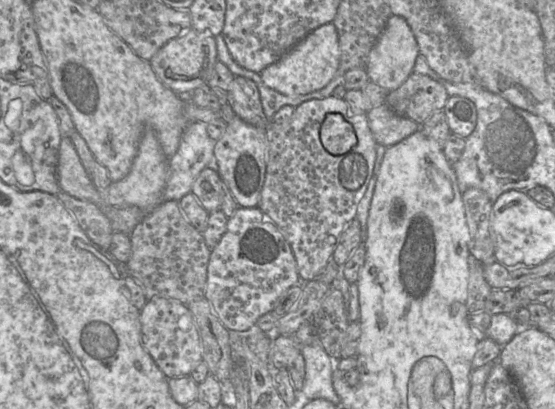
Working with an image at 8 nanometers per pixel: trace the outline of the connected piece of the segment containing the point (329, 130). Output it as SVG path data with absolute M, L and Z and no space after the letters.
M339 113L327 114L321 125L320 138L332 155L345 154L357 143L353 126Z

